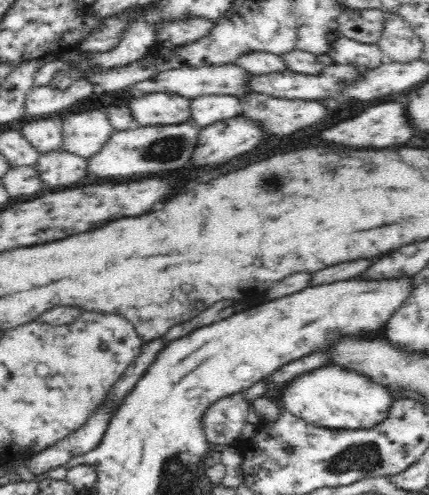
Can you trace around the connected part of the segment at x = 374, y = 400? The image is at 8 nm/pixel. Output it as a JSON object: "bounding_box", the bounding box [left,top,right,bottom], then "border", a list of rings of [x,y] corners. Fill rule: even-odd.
{"bounding_box":[281,364,391,429],"border":[[[337,364],[305,372],[287,382],[281,394],[281,409],[297,418],[326,429],[365,429],[383,422],[391,406],[391,394],[385,386],[375,384],[371,378],[345,370]]]}

